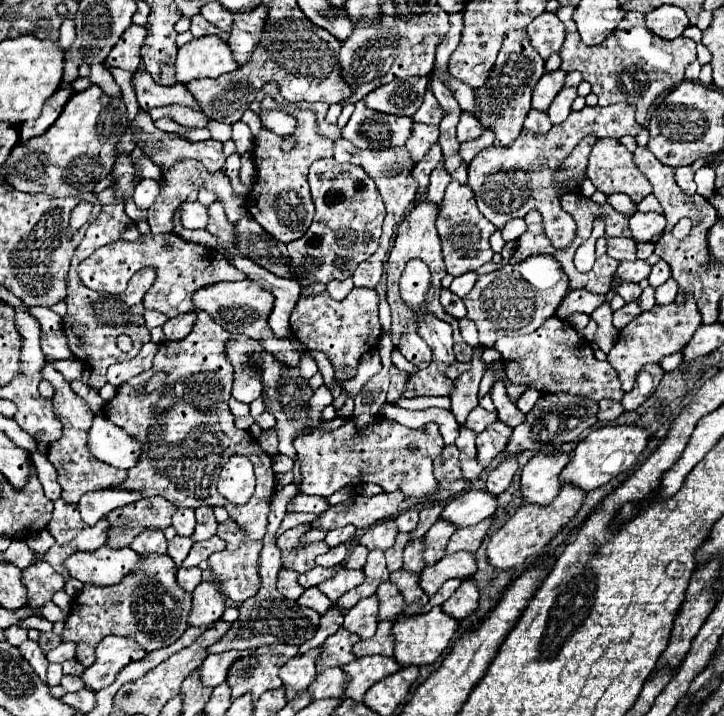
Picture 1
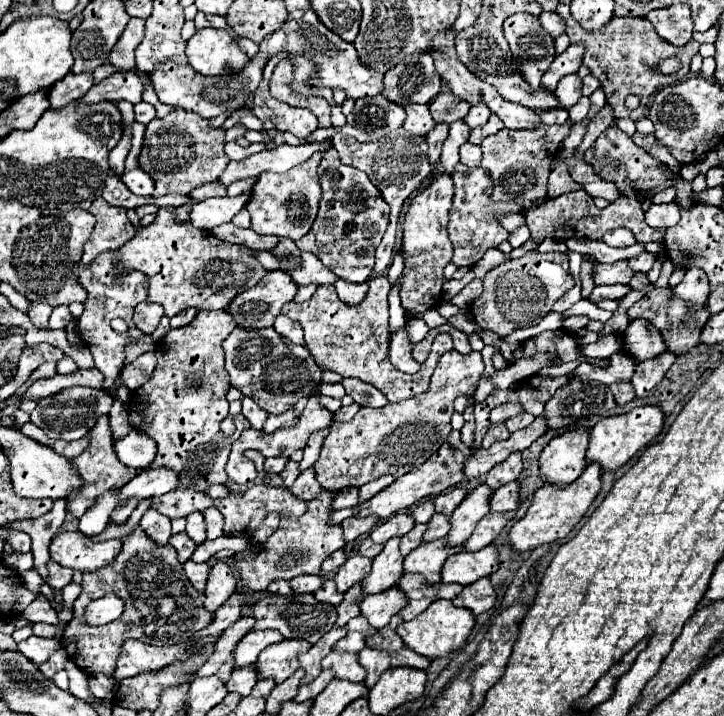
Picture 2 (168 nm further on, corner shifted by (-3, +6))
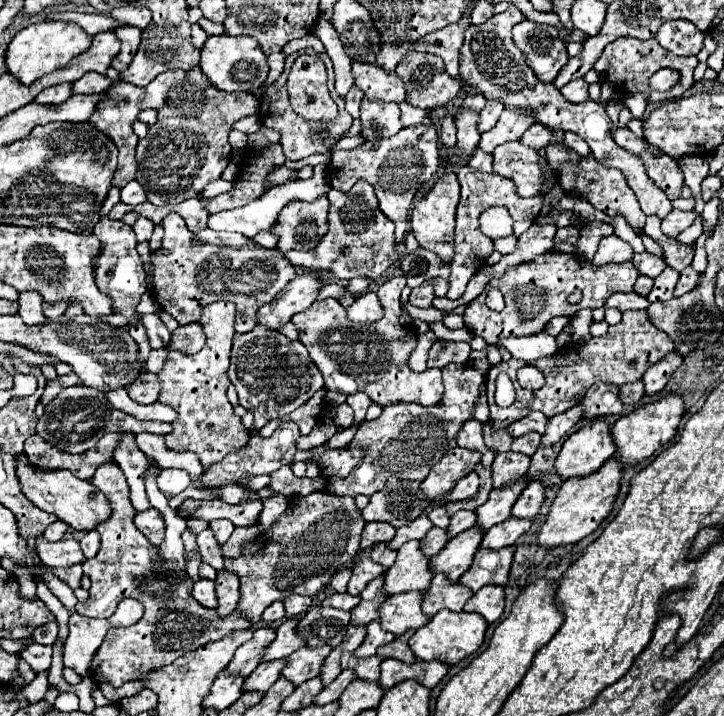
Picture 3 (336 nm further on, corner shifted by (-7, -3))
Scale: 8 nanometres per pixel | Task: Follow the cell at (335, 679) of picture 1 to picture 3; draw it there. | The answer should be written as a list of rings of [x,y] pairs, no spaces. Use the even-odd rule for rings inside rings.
[[[373,655],[367,659],[357,659],[357,663],[353,663],[353,669],[359,679],[377,681],[379,679],[379,663],[383,663],[383,661],[385,659],[381,659],[379,655]]]

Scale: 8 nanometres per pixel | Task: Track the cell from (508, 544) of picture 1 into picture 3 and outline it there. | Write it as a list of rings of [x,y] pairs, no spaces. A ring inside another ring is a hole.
[[[611,457],[609,461],[605,461],[599,471],[585,475],[585,477],[573,477],[563,481],[553,505],[551,505],[551,513],[547,515],[547,521],[541,527],[539,533],[539,545],[541,547],[559,547],[559,545],[569,545],[569,543],[577,543],[583,537],[587,537],[589,533],[593,533],[603,519],[607,519],[607,515],[613,509],[613,503],[619,495],[619,487],[621,487],[621,475],[623,475],[623,465],[621,461],[617,461],[615,457]]]

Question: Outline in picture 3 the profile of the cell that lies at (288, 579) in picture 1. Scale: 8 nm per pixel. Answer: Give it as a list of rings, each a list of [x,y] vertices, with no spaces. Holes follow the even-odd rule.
[[[277,601],[277,603],[273,603],[271,607],[267,607],[267,609],[265,609],[265,613],[263,613],[261,621],[263,621],[263,623],[273,623],[273,621],[283,619],[283,615],[285,615],[283,605],[281,605],[281,601]]]

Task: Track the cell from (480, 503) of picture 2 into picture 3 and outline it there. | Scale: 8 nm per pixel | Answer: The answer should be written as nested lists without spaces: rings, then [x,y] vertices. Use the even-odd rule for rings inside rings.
[[[525,475],[511,485],[505,485],[501,489],[493,489],[489,493],[489,499],[485,501],[485,505],[481,505],[477,509],[477,527],[489,529],[489,527],[509,519],[511,517],[511,507],[519,499],[519,495],[527,487],[527,483],[529,483],[529,477]]]

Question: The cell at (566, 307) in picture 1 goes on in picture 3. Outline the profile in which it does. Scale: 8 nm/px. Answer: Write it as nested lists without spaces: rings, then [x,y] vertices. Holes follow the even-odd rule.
[[[615,293],[607,299],[605,307],[617,307],[619,311],[627,311],[627,309],[647,309],[649,307],[649,299],[637,293]]]

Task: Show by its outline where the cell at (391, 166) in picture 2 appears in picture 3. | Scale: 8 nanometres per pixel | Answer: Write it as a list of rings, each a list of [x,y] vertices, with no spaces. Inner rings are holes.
[[[425,123],[417,127],[405,127],[397,135],[389,139],[365,141],[361,147],[351,151],[335,151],[331,153],[331,161],[327,167],[331,187],[337,187],[343,193],[349,193],[357,179],[371,181],[375,187],[375,195],[379,201],[379,209],[395,223],[395,239],[397,247],[404,247],[405,233],[409,231],[409,209],[411,201],[421,187],[421,183],[429,181],[439,167],[439,151],[437,151],[437,125]]]

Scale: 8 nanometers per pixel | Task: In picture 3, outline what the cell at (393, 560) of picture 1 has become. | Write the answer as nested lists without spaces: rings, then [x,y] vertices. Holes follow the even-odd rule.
[[[433,527],[433,531],[427,533],[427,537],[421,541],[425,555],[437,555],[437,551],[441,551],[449,541],[449,535],[445,529],[437,529]]]

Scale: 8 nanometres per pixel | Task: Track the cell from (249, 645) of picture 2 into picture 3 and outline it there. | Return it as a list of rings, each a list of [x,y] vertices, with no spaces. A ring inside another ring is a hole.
[[[287,619],[281,623],[281,627],[277,629],[277,639],[263,653],[263,661],[283,659],[289,657],[293,651],[305,647],[305,639],[297,633],[297,623],[299,619]]]

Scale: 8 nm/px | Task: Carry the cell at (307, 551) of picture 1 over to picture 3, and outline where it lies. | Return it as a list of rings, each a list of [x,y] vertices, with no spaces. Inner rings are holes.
[[[315,491],[307,497],[291,497],[285,513],[275,521],[275,525],[261,533],[257,539],[243,545],[241,555],[235,559],[225,559],[225,569],[233,571],[241,579],[241,601],[237,605],[237,611],[247,615],[253,623],[257,623],[263,615],[263,611],[275,603],[283,601],[285,597],[297,593],[297,595],[317,595],[325,589],[325,585],[331,581],[331,577],[345,567],[349,561],[355,559],[359,551],[361,531],[365,527],[365,519],[361,511],[355,505],[353,497],[337,497],[329,495],[325,491]]]

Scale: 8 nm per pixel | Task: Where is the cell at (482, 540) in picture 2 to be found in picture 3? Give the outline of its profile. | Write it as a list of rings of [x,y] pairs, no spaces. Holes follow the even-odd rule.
[[[509,517],[507,521],[503,523],[497,523],[493,525],[483,541],[481,541],[481,547],[483,549],[501,549],[501,547],[509,547],[509,545],[515,545],[515,541],[529,531],[531,527],[531,519],[517,519],[517,517]]]

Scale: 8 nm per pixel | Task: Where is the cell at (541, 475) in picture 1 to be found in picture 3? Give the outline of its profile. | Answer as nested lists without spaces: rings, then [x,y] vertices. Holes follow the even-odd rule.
[[[593,419],[591,425],[585,425],[567,437],[555,469],[561,479],[589,475],[611,459],[615,451],[617,447],[613,447],[611,427],[601,419]]]

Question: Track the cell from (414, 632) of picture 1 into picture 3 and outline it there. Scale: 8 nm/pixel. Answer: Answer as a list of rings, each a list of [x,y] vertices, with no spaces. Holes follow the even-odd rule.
[[[441,609],[437,615],[429,619],[427,625],[417,629],[417,633],[409,639],[409,647],[421,661],[443,661],[447,665],[455,665],[465,657],[473,655],[483,645],[485,631],[487,631],[487,621],[481,615],[465,611],[453,613],[449,609]]]

